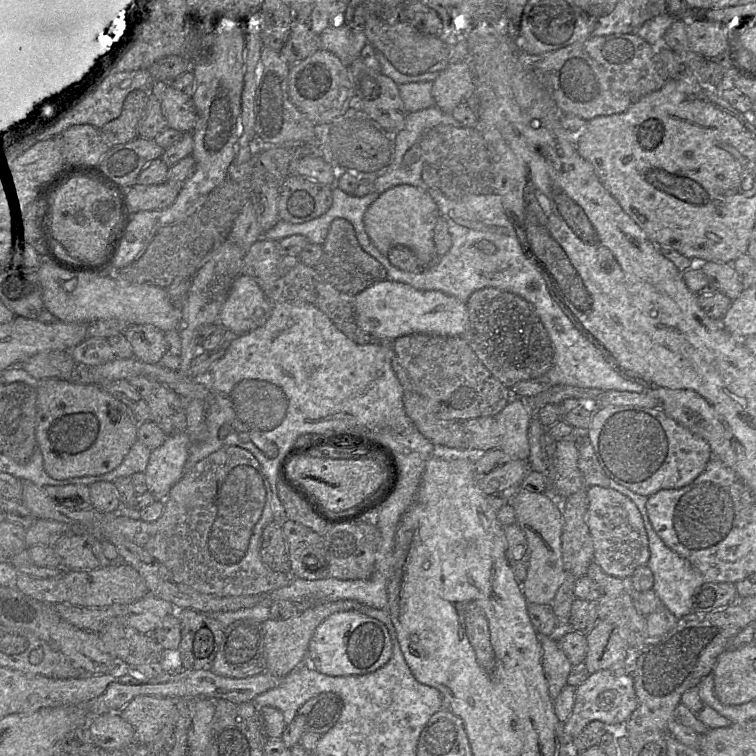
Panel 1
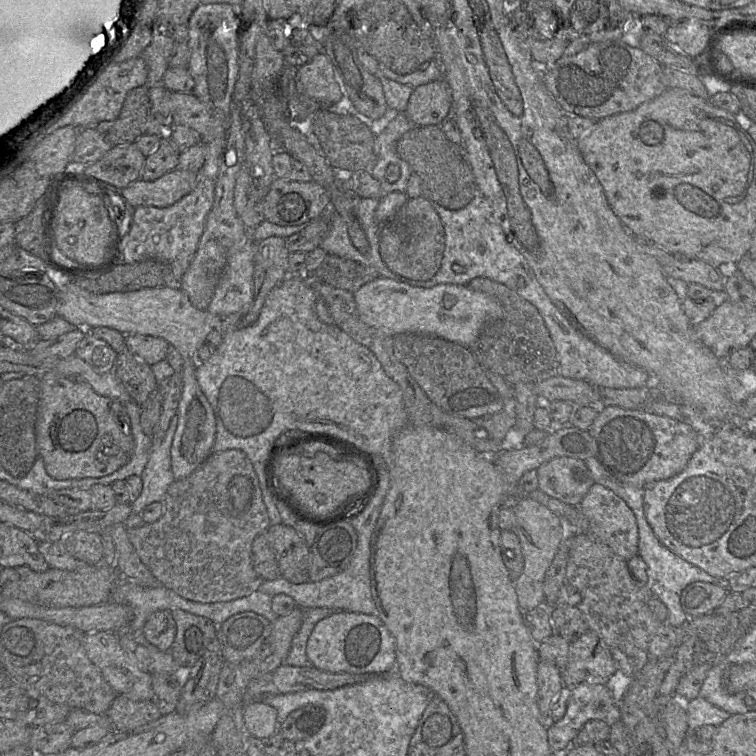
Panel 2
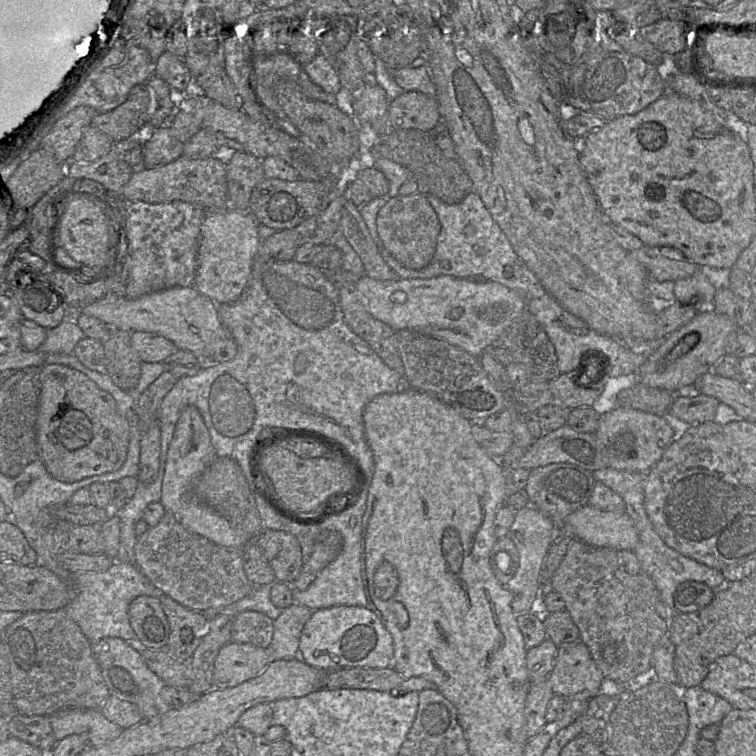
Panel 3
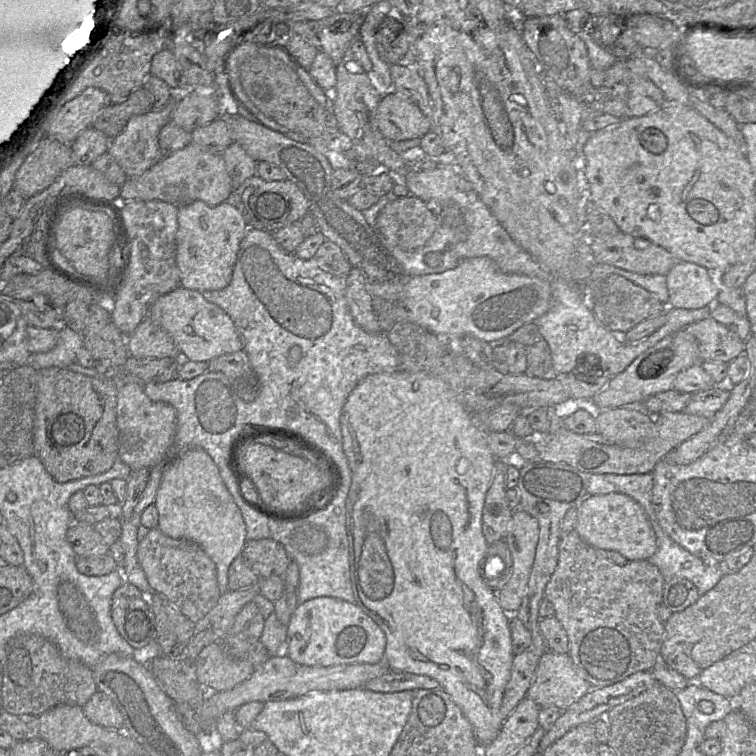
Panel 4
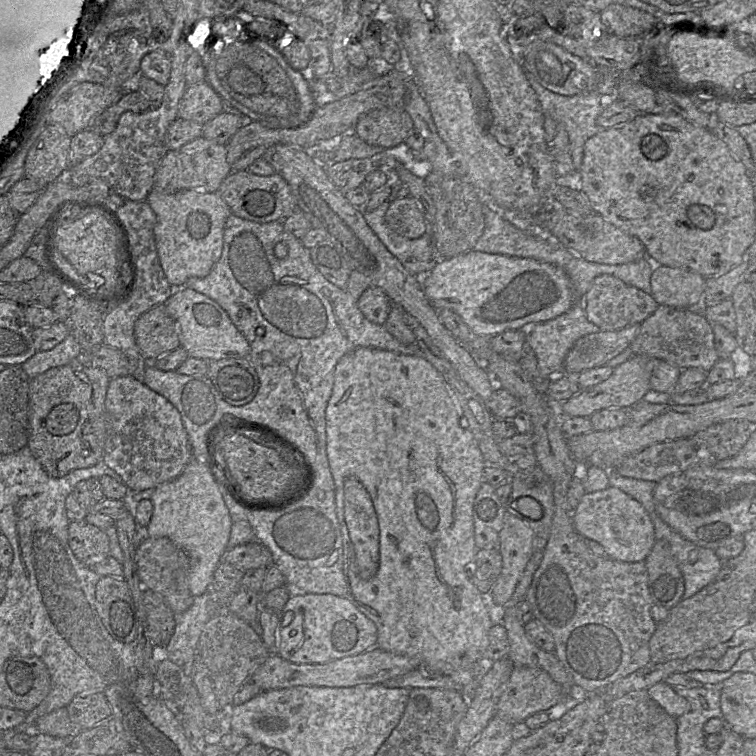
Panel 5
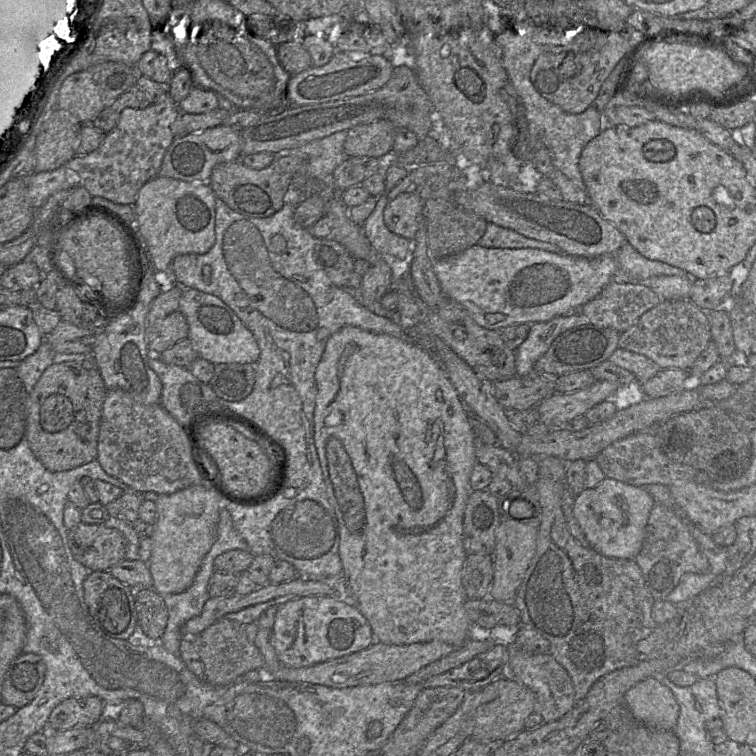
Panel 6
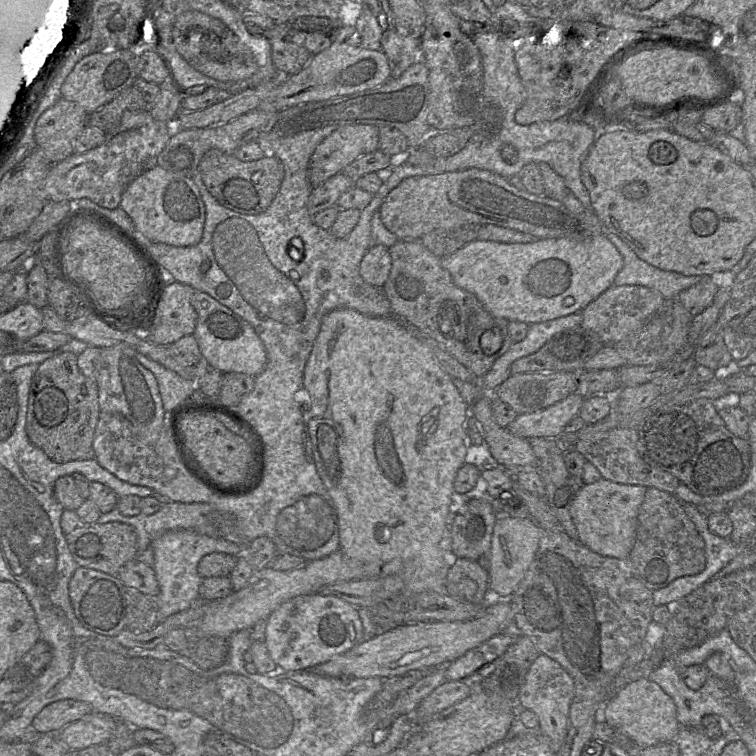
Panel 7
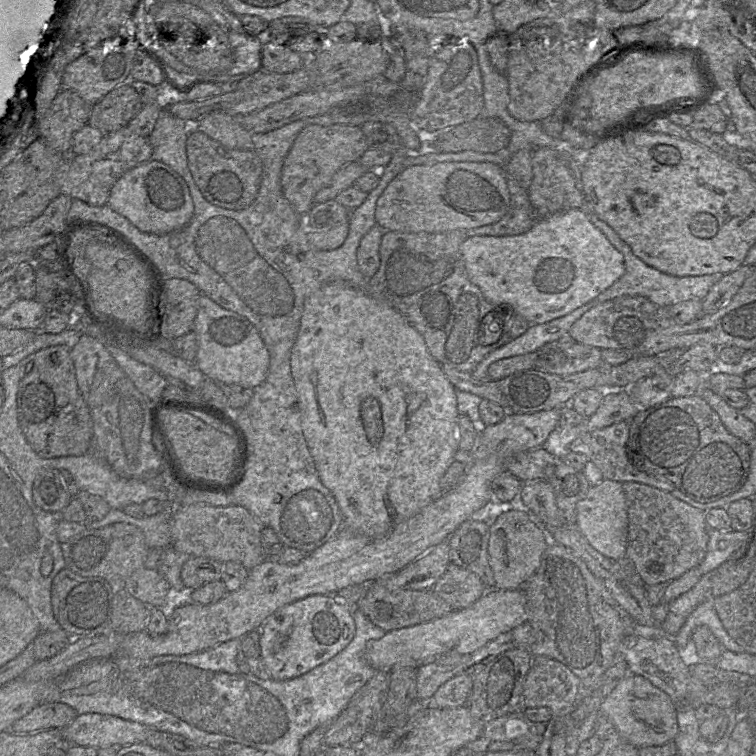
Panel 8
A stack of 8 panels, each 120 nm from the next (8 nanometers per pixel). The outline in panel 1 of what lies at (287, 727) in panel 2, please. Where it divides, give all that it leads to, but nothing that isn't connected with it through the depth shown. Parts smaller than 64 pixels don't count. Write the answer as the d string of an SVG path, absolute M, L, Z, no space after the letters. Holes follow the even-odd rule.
M325 692L308 700L296 716L302 720L304 733L323 735L337 723L343 708L344 701L338 694Z

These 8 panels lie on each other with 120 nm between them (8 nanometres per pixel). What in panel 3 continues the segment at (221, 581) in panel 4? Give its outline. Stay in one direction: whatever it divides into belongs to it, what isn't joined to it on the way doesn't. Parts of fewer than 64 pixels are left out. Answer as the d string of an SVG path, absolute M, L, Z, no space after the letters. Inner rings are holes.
M186 406L179 415L168 448L160 503L165 511L172 514L186 530L220 546L244 548L249 542L248 538L232 527L225 517L201 502L193 493L194 483L216 457L218 456L200 411L195 406Z

